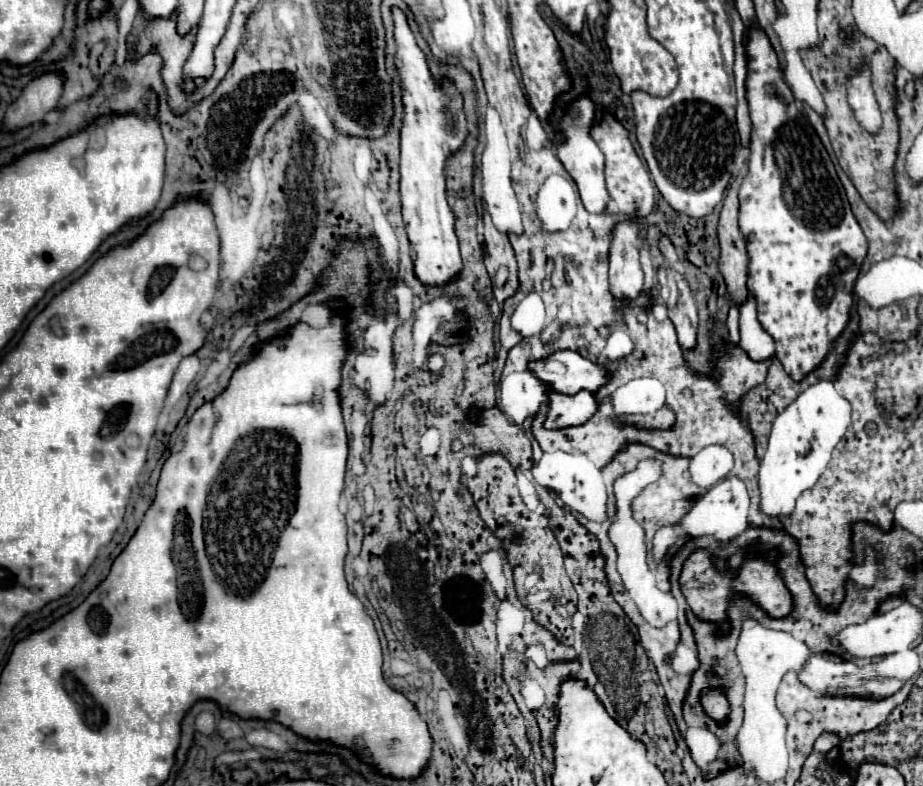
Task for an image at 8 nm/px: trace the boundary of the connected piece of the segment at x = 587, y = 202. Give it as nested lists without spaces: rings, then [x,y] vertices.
[[[581,97],[577,101],[573,101],[565,115],[561,117],[561,125],[559,125],[559,131],[565,135],[565,143],[559,145],[559,159],[563,163],[563,167],[567,169],[567,173],[573,177],[573,181],[577,183],[579,187],[579,195],[581,195],[581,201],[585,205],[585,209],[589,213],[603,213],[607,211],[607,205],[611,201],[607,189],[605,189],[605,157],[601,155],[601,149],[597,147],[597,143],[591,139],[589,135],[589,129],[591,125],[595,123],[595,105],[589,97]]]

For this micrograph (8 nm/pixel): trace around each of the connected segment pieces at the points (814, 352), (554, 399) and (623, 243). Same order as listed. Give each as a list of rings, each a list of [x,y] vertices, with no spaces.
[[[757,23],[745,29],[743,51],[747,63],[745,97],[751,115],[751,143],[749,173],[739,189],[739,229],[745,235],[749,255],[747,291],[755,297],[757,321],[775,341],[775,357],[783,363],[793,381],[801,381],[825,361],[831,343],[849,323],[853,285],[867,255],[867,239],[849,207],[827,149],[805,113],[797,109],[795,97],[783,79],[777,53],[767,33]]]
[[[579,391],[575,395],[553,393],[549,399],[549,413],[545,419],[547,429],[561,429],[583,425],[589,417],[597,413],[597,399],[593,391]]]
[[[619,223],[611,239],[609,255],[609,291],[615,299],[633,301],[643,287],[643,271],[639,251],[633,247],[637,227],[633,223]]]

